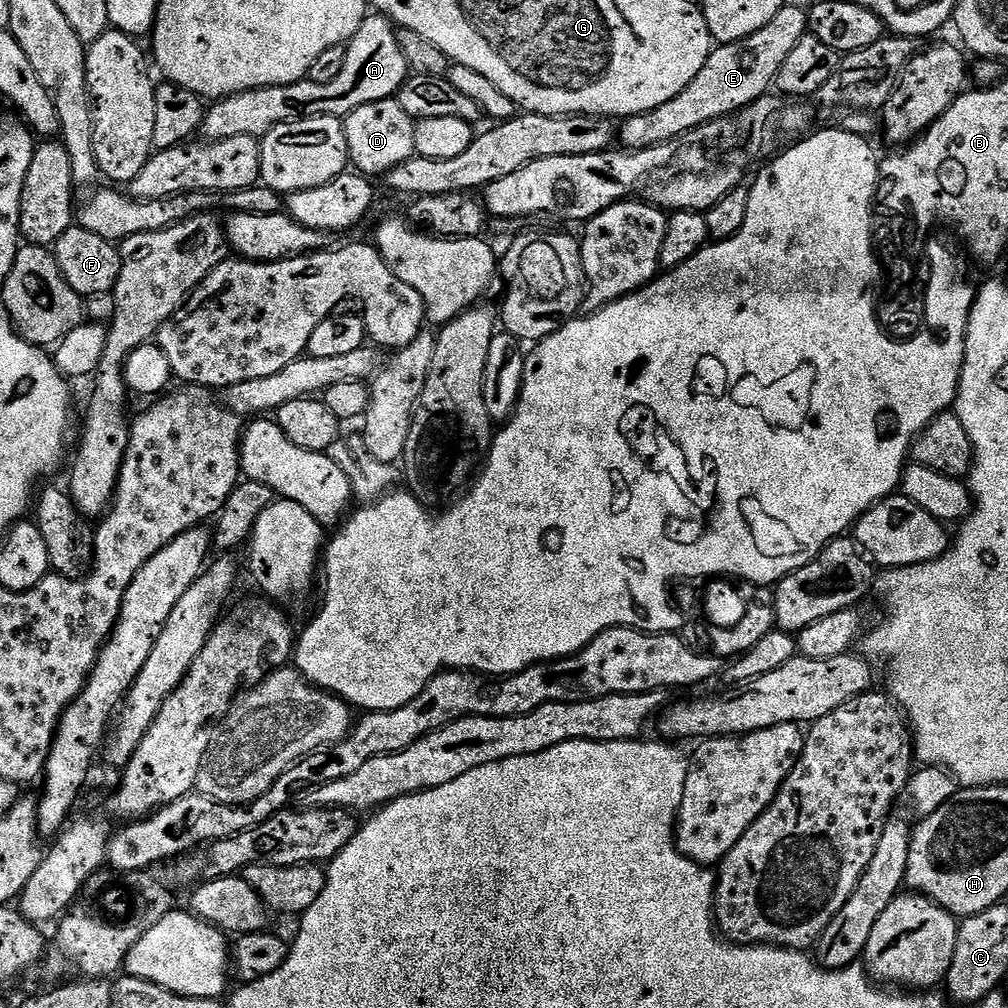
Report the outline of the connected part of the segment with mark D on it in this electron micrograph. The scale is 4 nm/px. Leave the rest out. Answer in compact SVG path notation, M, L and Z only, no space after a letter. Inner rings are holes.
M399 99L379 100L366 106L358 106L358 110L343 117L343 121L348 158L357 173L369 178L380 178L394 166L416 155L416 121L410 114L406 114L406 110L402 110Z

